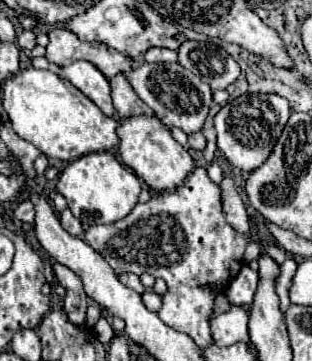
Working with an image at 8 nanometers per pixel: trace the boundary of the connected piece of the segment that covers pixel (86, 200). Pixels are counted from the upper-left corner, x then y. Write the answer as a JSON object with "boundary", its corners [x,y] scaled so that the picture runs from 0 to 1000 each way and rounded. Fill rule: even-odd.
{"boundary":[[[353,421],[276,427],[224,449],[179,504],[179,532],[212,548],[218,582],[263,615],[269,632],[301,620],[359,620],[397,604],[442,560],[449,526],[455,515],[442,488],[423,471],[397,465]]]}

